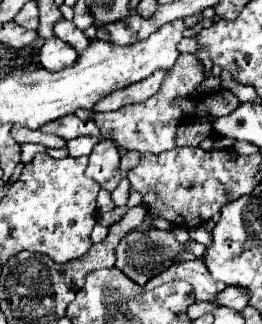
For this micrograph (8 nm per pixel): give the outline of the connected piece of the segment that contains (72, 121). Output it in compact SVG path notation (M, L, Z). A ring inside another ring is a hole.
M75 114L67 116L63 120L55 120L47 126L43 126L43 130L51 132L51 134L57 134L65 140L73 140L73 138L79 138L79 136L93 136L93 138L101 140L101 134L99 134L99 128L95 126L95 122L79 120Z

